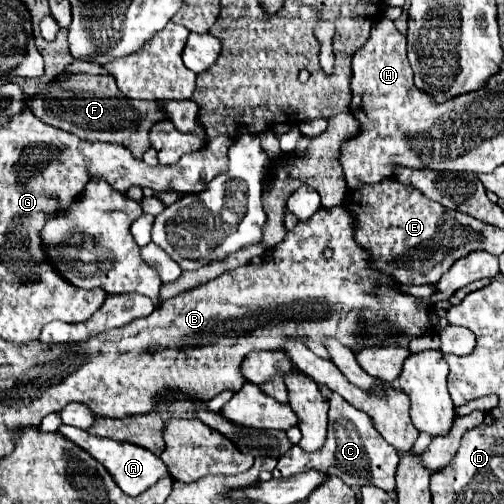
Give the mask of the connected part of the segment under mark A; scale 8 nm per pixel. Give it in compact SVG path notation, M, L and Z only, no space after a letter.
M59 426L57 432L65 438L69 438L73 444L77 444L79 448L87 450L101 466L105 466L105 470L111 474L111 478L115 480L115 484L127 494L127 496L139 496L143 494L149 486L153 486L159 478L169 476L167 474L167 466L163 464L163 460L159 456L155 456L151 450L129 444L129 442L117 442L117 440L109 440L109 438L101 438L101 436L93 436L85 430L79 430L75 426Z

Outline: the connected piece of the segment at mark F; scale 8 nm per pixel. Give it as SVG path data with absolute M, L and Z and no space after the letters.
M67 74L63 78L57 78L47 86L47 92L35 94L27 100L27 108L45 124L53 128L61 128L63 110L67 108L67 130L81 140L107 140L107 142L119 142L127 146L137 158L143 156L143 152L149 148L149 130L155 122L165 120L165 114L159 108L159 102L143 102L143 100L129 100L123 96L123 92L117 88L117 82L111 74Z

